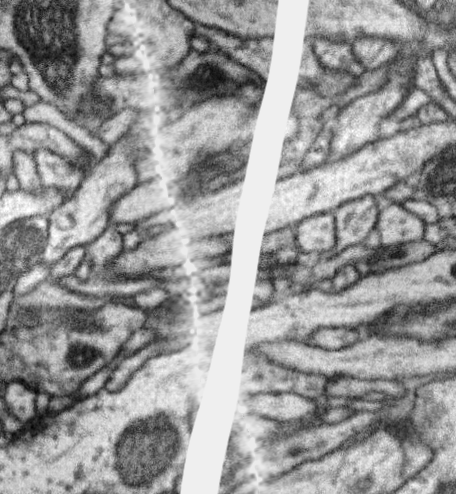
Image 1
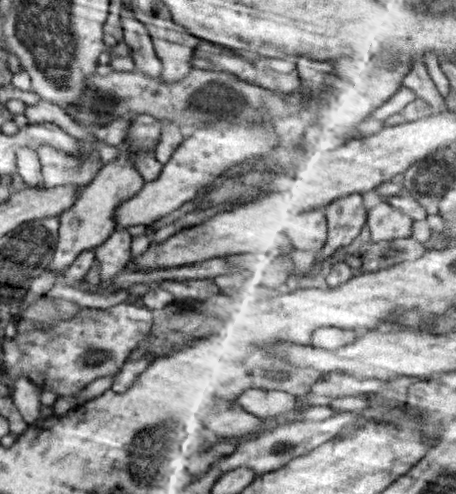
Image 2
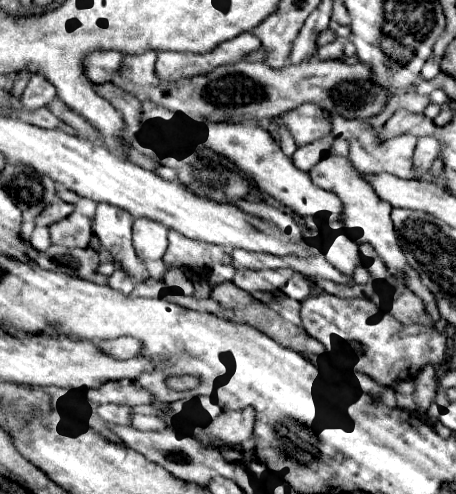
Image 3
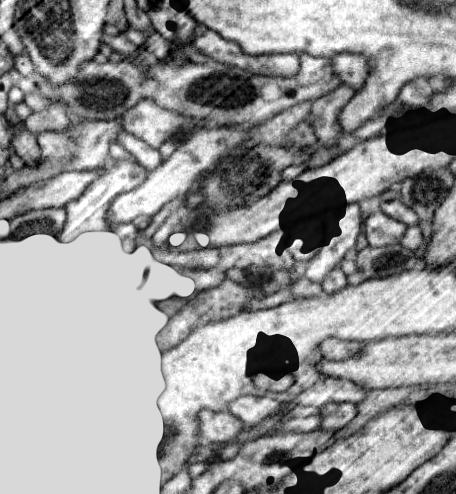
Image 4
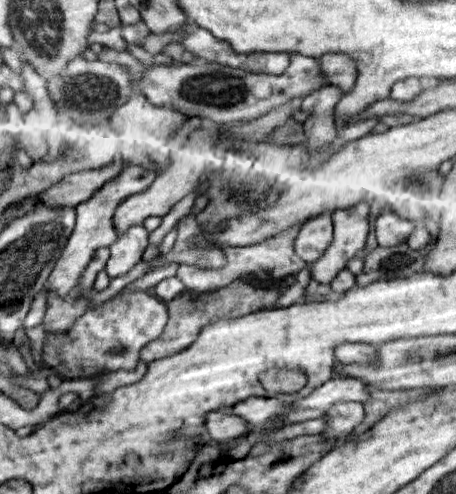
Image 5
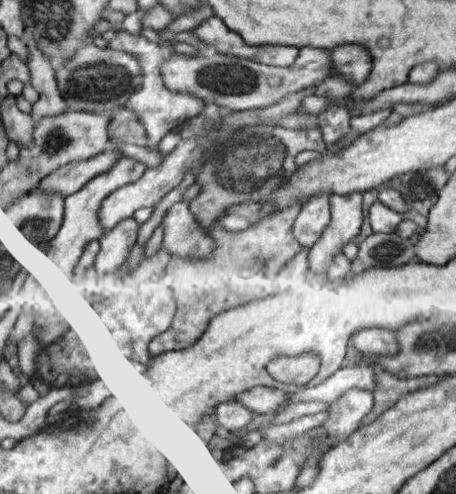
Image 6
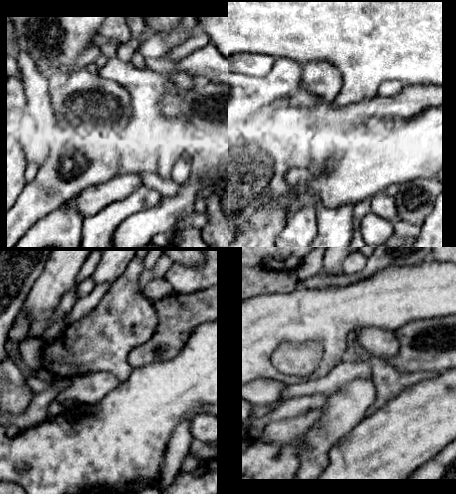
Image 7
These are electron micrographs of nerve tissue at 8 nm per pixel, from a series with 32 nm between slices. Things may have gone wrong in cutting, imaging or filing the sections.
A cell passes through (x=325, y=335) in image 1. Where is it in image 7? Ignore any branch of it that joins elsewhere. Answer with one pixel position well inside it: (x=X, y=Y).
(x=379, y=343)

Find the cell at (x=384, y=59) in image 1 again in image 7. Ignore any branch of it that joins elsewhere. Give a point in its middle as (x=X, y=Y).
(x=322, y=78)

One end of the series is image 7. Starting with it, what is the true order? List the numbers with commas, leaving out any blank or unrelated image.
7, 6, 5, 4, 3, 2, 1

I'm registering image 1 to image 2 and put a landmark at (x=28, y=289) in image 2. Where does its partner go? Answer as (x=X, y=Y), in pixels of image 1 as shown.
(x=16, y=287)

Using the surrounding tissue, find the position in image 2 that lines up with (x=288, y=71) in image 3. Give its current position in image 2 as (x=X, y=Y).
(x=164, y=80)

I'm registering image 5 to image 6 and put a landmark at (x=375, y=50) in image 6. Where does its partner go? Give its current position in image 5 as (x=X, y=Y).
(x=358, y=63)

